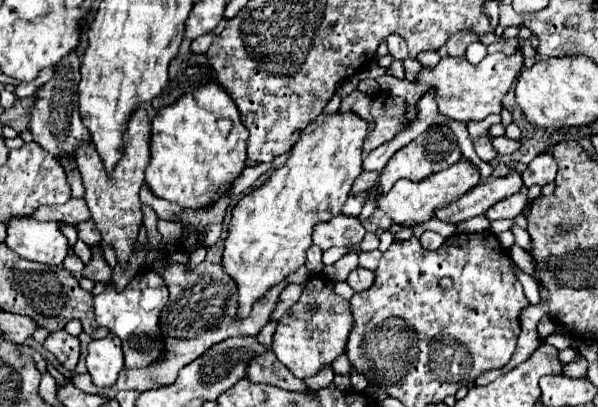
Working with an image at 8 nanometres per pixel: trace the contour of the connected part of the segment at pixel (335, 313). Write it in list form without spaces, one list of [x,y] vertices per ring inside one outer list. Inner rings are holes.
[[[313,274],[307,280],[301,298],[279,320],[271,348],[277,354],[279,362],[283,362],[283,366],[287,366],[297,378],[309,378],[315,376],[321,368],[331,366],[335,358],[339,358],[345,352],[349,330],[349,302],[333,292],[331,282],[323,274]]]

